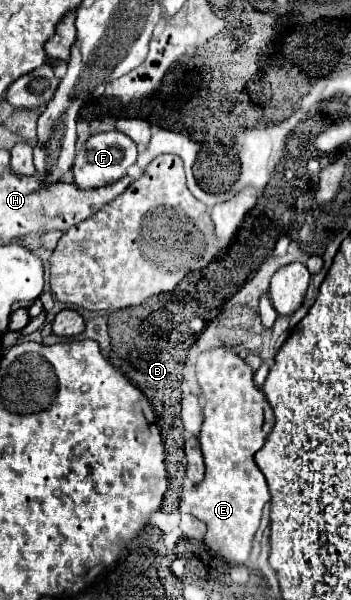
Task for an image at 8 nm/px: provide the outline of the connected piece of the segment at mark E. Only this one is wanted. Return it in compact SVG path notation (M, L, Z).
M228 348L202 352L196 362L196 374L206 398L204 424L198 436L206 462L206 476L200 484L182 494L180 510L206 524L204 544L212 552L228 562L244 564L260 526L262 508L270 500L266 478L258 470L254 454L264 446L274 426L274 414L264 392L254 386L252 368L236 352Z

